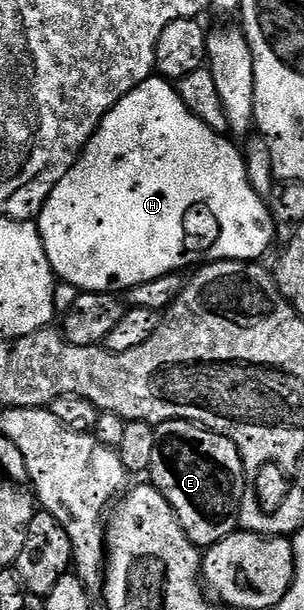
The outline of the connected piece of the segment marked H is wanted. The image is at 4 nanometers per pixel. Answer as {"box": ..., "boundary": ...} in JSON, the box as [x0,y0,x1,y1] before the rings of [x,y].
{"box":[36,74,275,293],"boundary":[[[154,74],[148,80],[135,86],[117,103],[110,112],[101,117],[101,124],[93,133],[89,143],[81,150],[73,169],[51,190],[41,215],[36,217],[37,229],[41,231],[41,241],[47,250],[47,258],[53,267],[54,277],[58,281],[75,286],[82,292],[124,293],[126,290],[139,286],[143,282],[151,282],[168,272],[180,273],[181,268],[192,269],[214,260],[247,260],[257,262],[261,255],[273,244],[273,228],[275,221],[268,203],[256,193],[248,181],[248,166],[240,147],[232,144],[228,135],[221,135],[207,126],[187,108],[180,97],[178,89],[170,81]]]}

